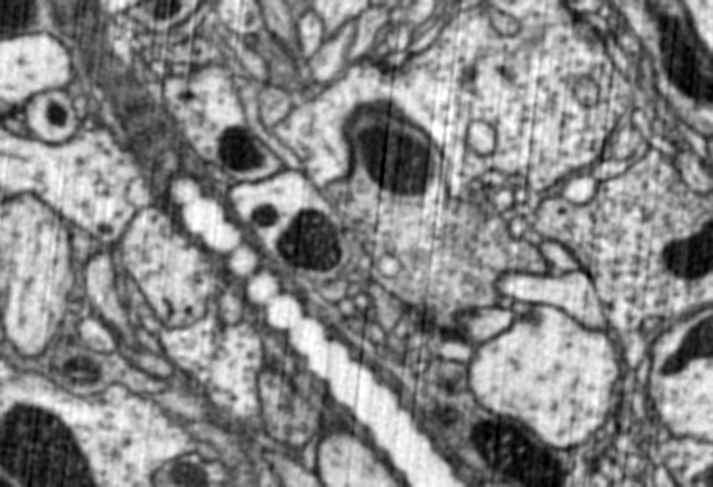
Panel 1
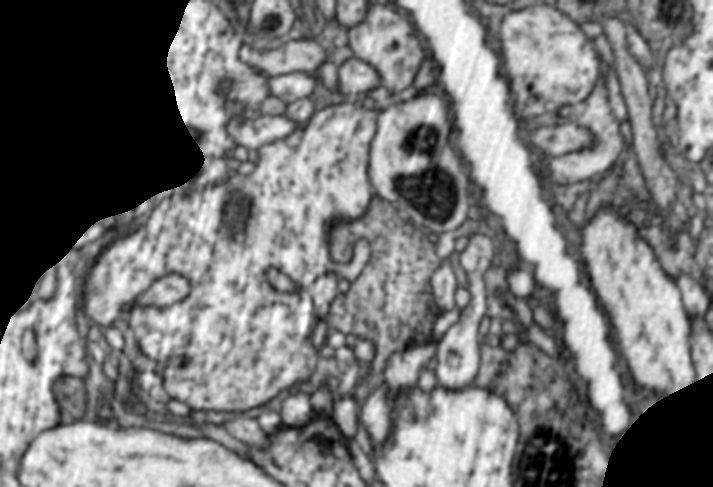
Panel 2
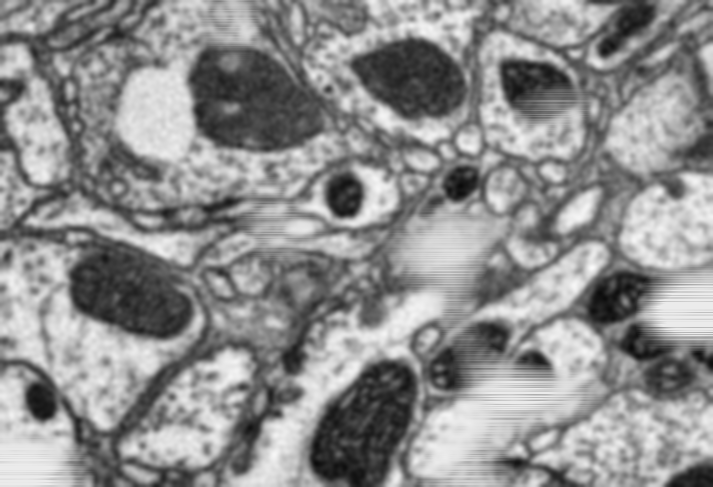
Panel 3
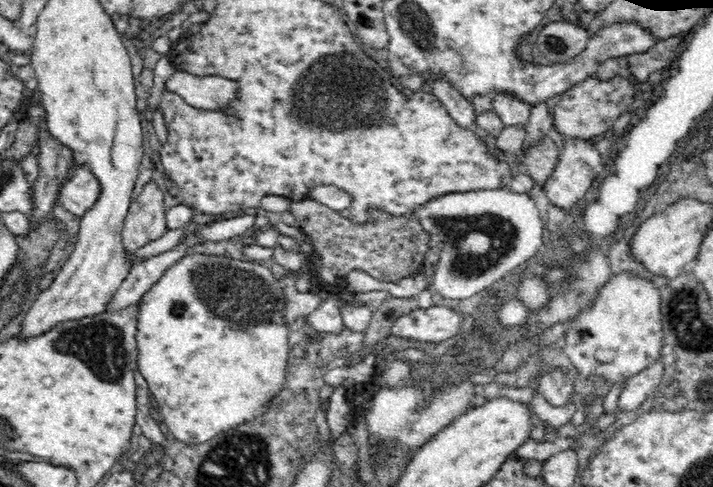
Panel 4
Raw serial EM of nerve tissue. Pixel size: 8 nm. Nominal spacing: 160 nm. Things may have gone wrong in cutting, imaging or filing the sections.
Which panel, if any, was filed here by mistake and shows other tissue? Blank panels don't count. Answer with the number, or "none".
none

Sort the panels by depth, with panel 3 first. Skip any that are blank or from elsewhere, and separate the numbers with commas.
3, 4, 2, 1

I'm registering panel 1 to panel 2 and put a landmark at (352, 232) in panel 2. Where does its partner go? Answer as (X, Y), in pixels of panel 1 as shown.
(392, 184)

